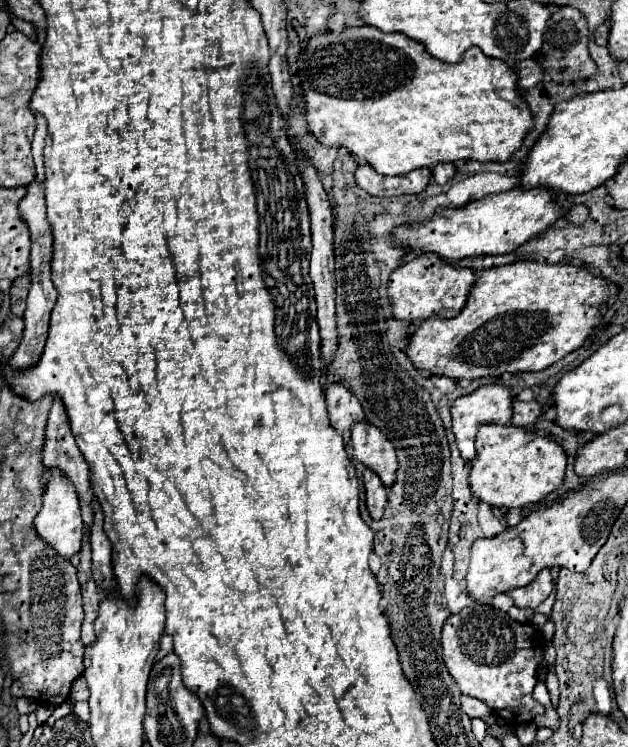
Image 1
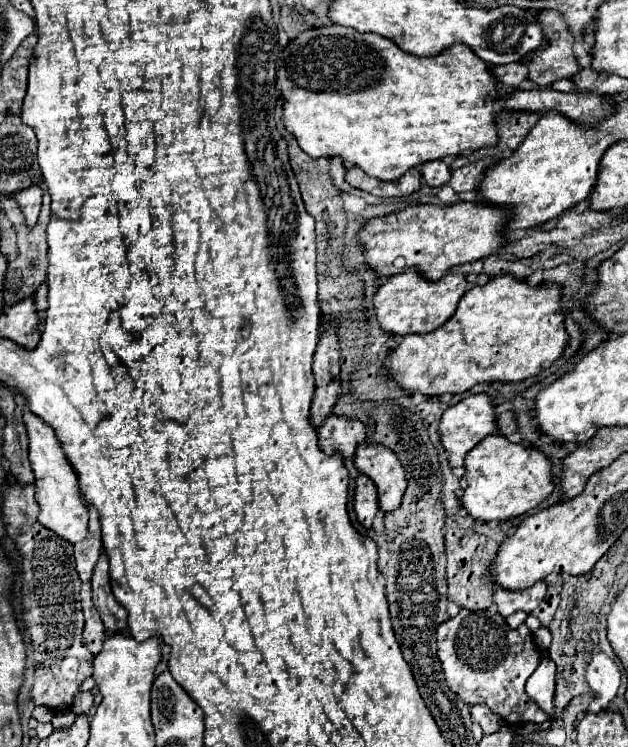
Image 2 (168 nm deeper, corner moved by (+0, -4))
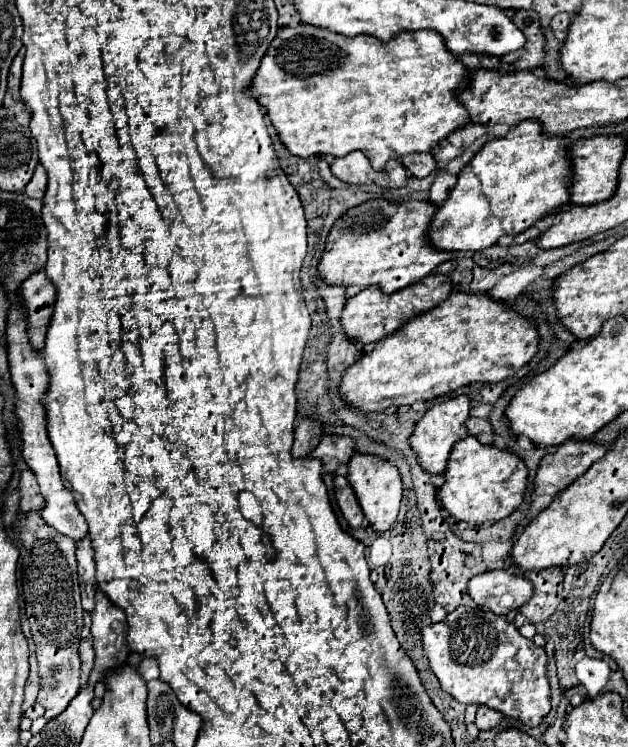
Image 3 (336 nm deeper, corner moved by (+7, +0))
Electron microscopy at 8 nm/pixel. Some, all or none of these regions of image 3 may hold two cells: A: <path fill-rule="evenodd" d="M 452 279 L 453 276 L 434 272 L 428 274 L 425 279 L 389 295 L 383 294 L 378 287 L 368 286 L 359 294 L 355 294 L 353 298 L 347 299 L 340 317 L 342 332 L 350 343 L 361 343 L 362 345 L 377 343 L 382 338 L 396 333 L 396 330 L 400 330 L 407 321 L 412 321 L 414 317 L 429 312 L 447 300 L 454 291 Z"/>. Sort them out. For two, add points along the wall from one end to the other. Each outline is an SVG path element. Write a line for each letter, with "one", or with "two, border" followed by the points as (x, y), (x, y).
A: one

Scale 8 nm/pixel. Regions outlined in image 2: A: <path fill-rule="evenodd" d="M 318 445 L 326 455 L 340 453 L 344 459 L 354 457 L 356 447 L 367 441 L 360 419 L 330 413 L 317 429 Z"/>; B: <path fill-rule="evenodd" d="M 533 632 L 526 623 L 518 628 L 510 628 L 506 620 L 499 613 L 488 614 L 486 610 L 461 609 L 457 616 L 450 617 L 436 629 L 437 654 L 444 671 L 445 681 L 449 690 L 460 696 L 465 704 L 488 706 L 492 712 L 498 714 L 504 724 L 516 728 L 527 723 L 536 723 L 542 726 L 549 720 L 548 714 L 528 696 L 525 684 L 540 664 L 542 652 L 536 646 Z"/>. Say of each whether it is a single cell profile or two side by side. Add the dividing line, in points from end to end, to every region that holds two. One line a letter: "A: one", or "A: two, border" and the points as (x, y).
A: one
B: one

